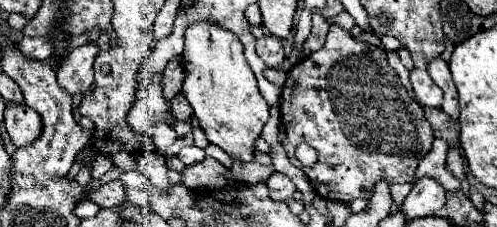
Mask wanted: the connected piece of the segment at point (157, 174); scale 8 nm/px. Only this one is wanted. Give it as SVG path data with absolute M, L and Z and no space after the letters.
M146 153L146 155L138 155L136 157L140 163L140 171L146 175L148 183L158 187L160 191L170 191L170 181L166 179L166 161L164 155L160 153Z

